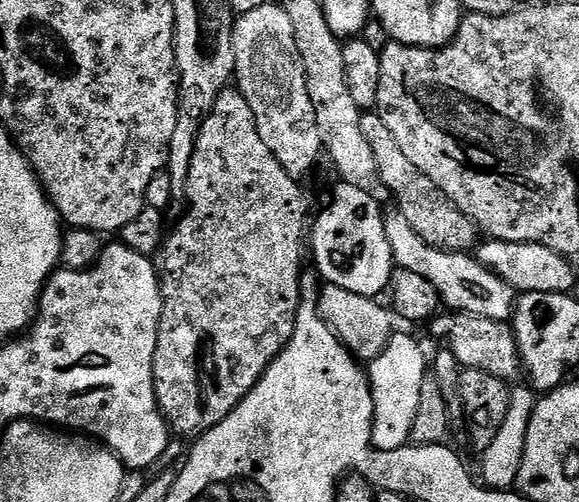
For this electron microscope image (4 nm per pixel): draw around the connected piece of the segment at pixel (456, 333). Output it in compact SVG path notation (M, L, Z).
M445 312L430 321L432 334L447 342L447 348L454 352L460 367L470 371L487 373L505 383L516 383L524 375L524 364L518 350L513 327L506 321L479 318L465 313Z

